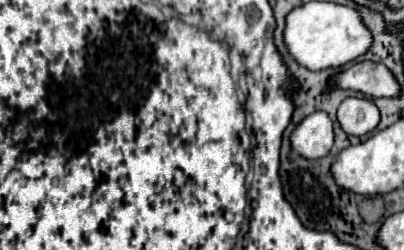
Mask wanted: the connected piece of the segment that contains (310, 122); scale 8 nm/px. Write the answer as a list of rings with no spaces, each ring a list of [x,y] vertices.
[[[316,111],[308,115],[292,131],[290,141],[292,141],[292,149],[306,159],[320,159],[328,155],[334,145],[332,119],[324,111]]]

